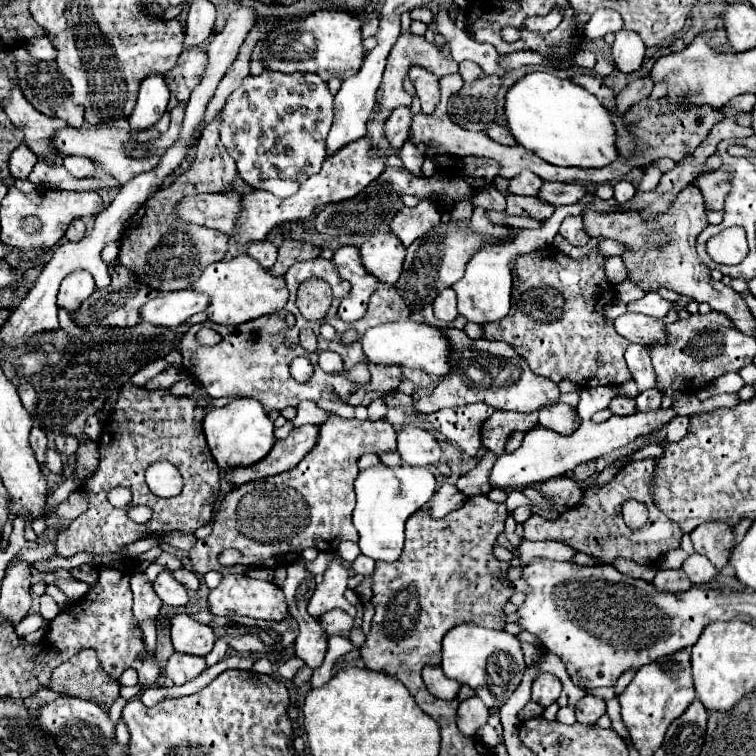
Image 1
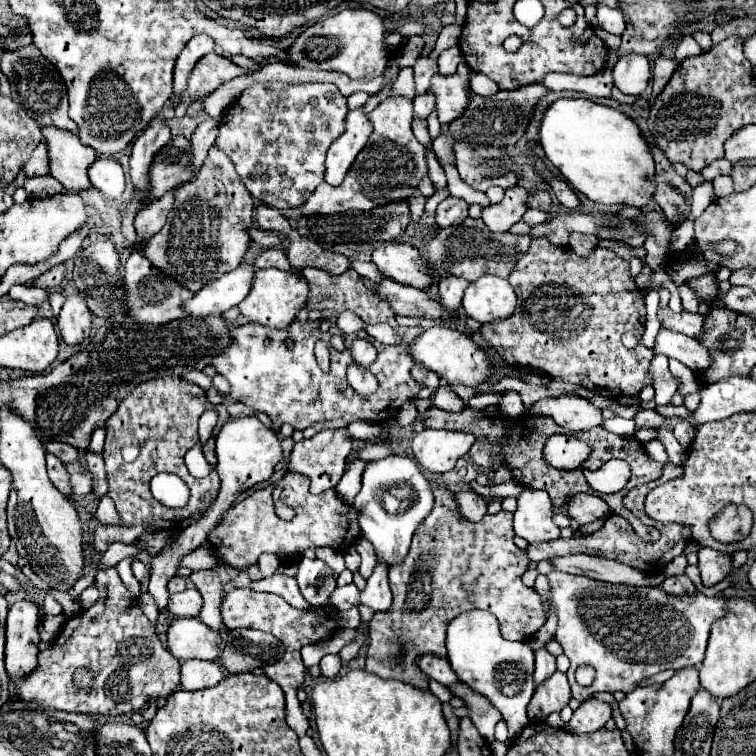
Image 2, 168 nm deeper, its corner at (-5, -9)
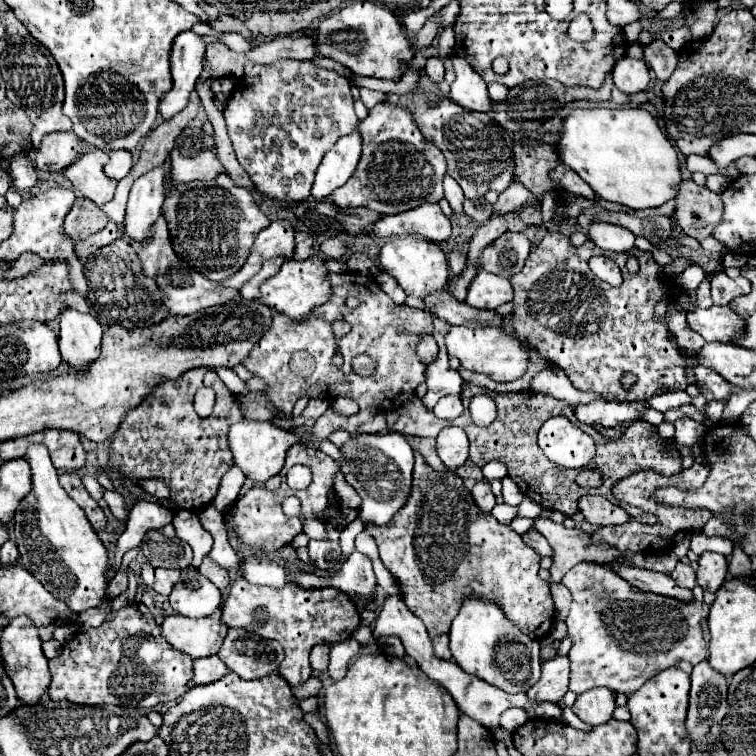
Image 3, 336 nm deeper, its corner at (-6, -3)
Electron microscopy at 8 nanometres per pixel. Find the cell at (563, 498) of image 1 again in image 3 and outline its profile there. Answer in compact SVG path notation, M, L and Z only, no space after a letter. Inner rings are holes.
M581 496L579 500L579 512L585 516L587 522L597 524L597 526L613 526L613 524L625 524L629 520L629 514L611 504L603 496Z

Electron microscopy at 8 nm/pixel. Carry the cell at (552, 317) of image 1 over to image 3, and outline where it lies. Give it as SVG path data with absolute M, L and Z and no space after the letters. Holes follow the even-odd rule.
M547 232L543 240L531 250L523 270L511 278L511 284L515 288L513 298L513 312L511 312L511 326L513 336L527 344L529 348L537 350L539 356L549 360L551 364L559 366L567 378L573 382L577 390L591 390L597 392L603 400L645 400L653 394L659 394L659 386L667 386L671 390L685 390L687 384L691 384L691 376L687 376L685 368L685 356L679 348L673 346L669 340L671 332L667 330L665 320L653 318L653 308L665 294L665 276L661 274L659 280L659 264L651 256L651 252L633 250L633 252L607 252L595 246L591 240L587 240L583 246L573 246L567 236L559 232ZM591 256L607 256L615 260L615 264L623 272L623 284L619 288L613 288L611 284L597 280L593 272L589 270L587 262ZM629 256L635 256L639 260L639 272L629 274L625 268L625 262ZM623 374L637 376L637 382L633 388L625 390L621 384Z

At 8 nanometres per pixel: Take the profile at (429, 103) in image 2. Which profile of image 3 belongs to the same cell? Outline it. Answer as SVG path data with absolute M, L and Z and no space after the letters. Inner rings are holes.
M437 56L429 58L429 62L427 62L427 66L425 66L425 74L427 74L427 78L429 78L431 82L441 84L441 82L443 82L443 76L445 76L443 62L441 62Z

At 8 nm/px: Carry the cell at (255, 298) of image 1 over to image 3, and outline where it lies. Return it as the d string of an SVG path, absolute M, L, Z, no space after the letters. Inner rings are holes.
M309 258L309 260L299 260L299 262L285 260L281 270L259 286L259 290L261 290L259 302L293 320L303 318L315 306L321 306L321 304L325 304L325 300L329 300L331 290L329 290L329 282L325 280L325 274L327 274L327 268L321 258Z

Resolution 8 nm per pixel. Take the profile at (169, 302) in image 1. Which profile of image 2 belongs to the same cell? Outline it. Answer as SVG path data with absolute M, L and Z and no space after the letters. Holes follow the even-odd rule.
M240 264L232 272L210 282L208 286L204 286L192 300L188 300L184 304L184 310L190 316L222 314L222 312L230 310L232 306L240 304L248 296L250 288L252 288L254 272L256 272L256 266Z

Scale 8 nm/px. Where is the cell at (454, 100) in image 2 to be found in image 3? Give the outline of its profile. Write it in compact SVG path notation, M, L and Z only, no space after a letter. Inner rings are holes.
M451 56L453 70L455 70L455 80L451 84L451 94L449 98L455 104L461 104L461 108L469 108L469 112L489 112L491 98L487 92L485 80L461 60L461 56Z

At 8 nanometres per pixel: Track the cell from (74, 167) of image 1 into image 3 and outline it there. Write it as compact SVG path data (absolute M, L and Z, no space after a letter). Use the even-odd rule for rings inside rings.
M129 150L109 152L109 162L103 168L105 176L109 176L113 180L121 180L129 174L129 170L131 170L131 152Z

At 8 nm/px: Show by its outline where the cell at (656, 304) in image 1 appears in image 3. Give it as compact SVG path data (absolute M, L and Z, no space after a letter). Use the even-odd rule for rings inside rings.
M695 306L687 312L687 324L691 330L699 332L707 342L729 342L745 328L743 320L735 316L729 306Z

